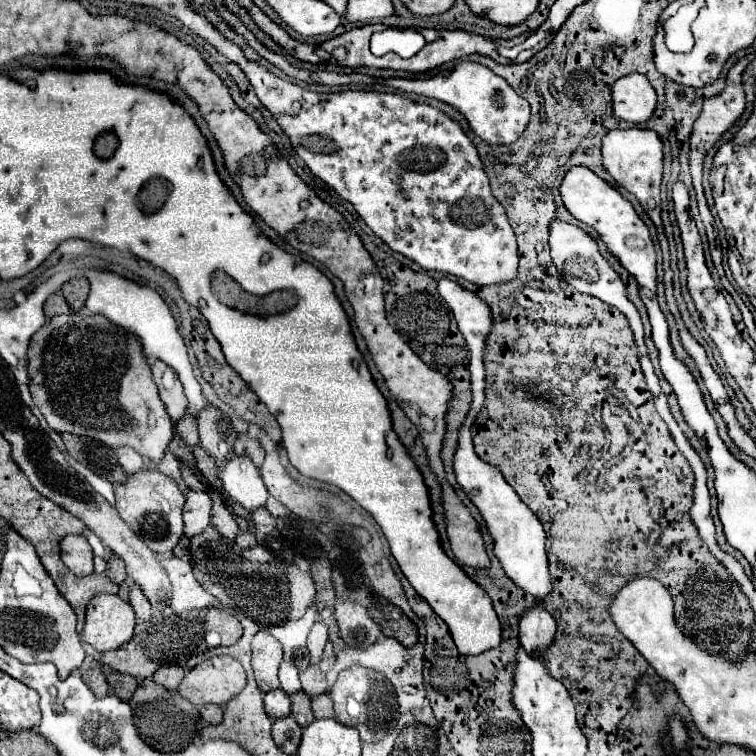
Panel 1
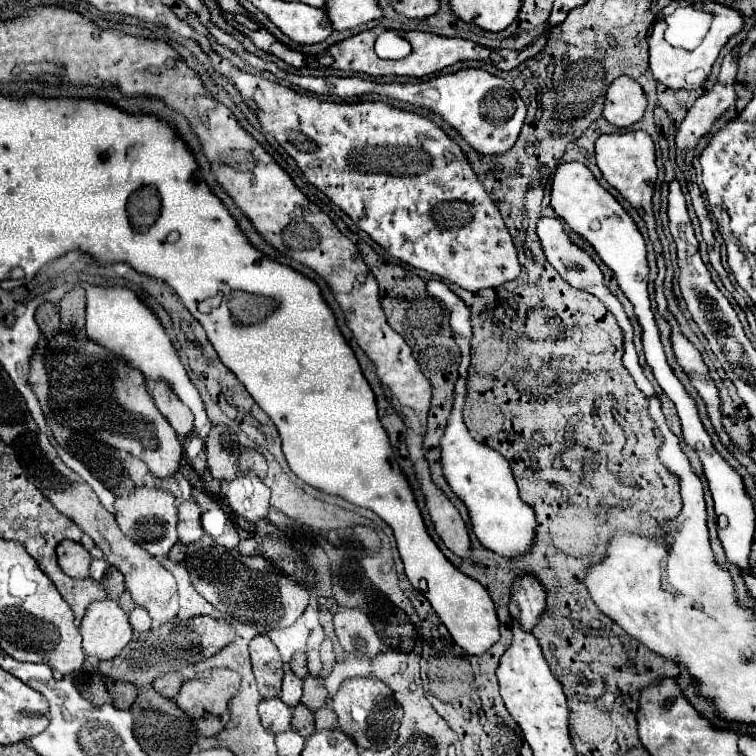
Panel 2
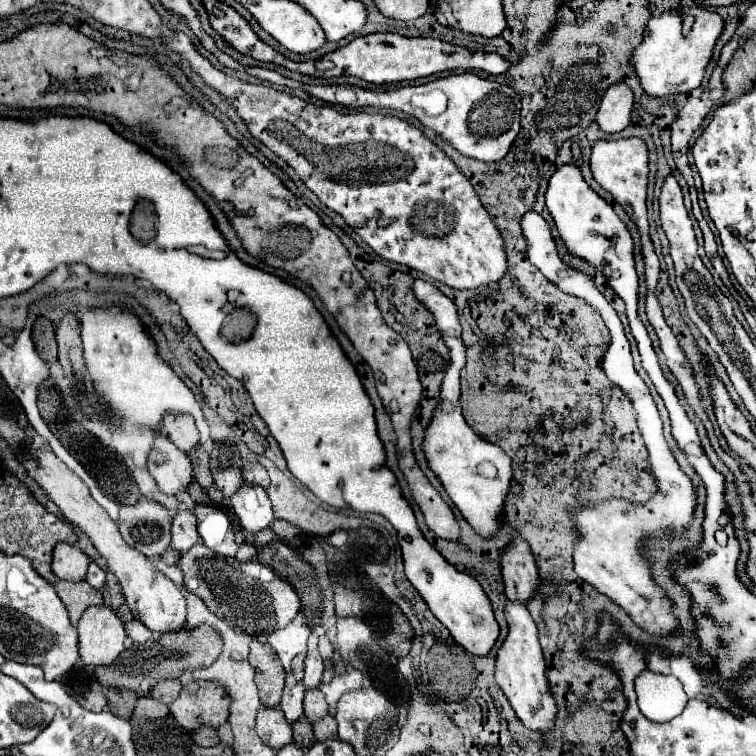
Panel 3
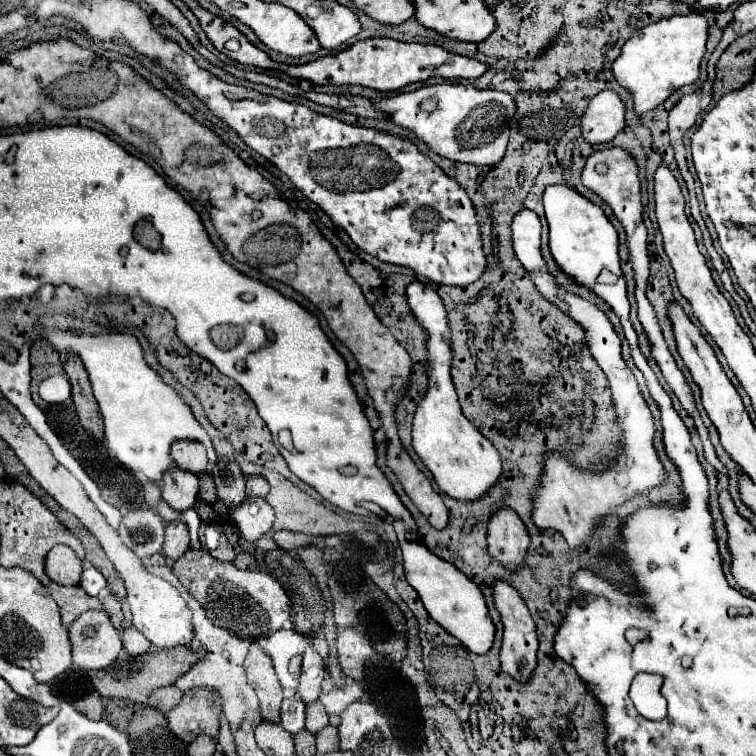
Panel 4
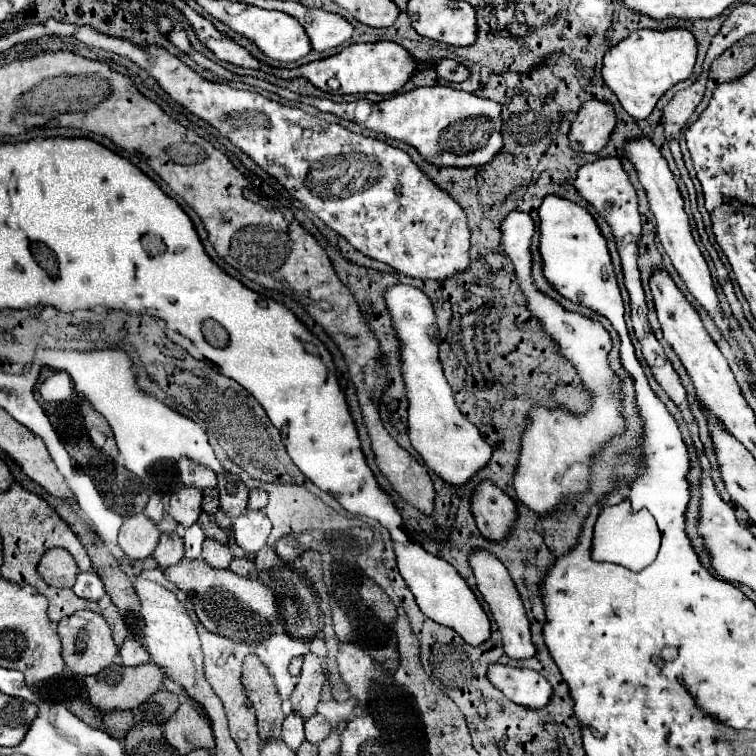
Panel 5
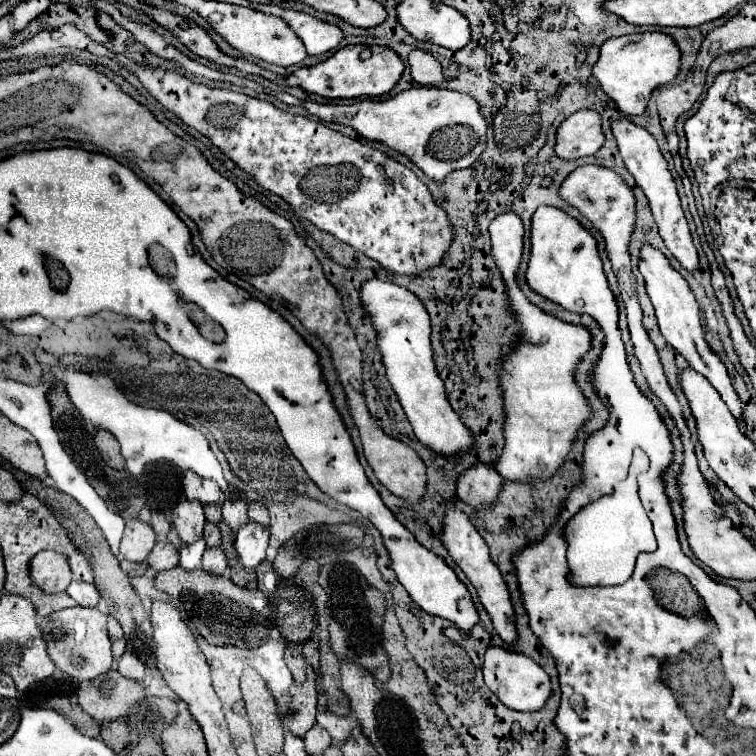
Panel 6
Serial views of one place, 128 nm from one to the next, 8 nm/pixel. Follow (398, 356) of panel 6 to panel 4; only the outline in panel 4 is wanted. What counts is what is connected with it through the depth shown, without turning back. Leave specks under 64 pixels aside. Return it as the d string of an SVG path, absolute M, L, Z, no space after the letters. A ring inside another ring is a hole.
M412 282L406 290L408 304L414 316L420 320L420 326L428 332L428 364L430 364L430 380L428 392L418 404L414 414L414 428L412 428L412 444L424 466L432 472L436 484L444 494L460 502L474 502L482 498L500 478L502 474L502 458L500 452L486 440L480 430L464 418L458 396L454 390L454 382L450 376L452 368L452 346L450 346L450 326L446 308L430 286L422 282Z

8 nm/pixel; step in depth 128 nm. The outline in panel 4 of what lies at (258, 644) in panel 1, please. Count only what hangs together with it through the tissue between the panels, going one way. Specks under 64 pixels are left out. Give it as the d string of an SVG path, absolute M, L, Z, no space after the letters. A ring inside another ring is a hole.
M252 644L248 650L244 668L246 668L250 684L254 686L256 694L260 698L262 718L278 722L280 720L280 702L284 700L284 696L282 696L282 686L274 672L270 656L258 644Z

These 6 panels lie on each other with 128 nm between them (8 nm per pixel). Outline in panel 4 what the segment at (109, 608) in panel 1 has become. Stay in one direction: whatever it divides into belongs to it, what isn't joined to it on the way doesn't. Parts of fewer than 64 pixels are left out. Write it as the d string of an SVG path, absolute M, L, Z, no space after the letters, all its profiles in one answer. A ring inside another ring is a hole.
M104 610L82 612L70 626L70 640L74 664L82 670L102 670L122 650L118 630Z

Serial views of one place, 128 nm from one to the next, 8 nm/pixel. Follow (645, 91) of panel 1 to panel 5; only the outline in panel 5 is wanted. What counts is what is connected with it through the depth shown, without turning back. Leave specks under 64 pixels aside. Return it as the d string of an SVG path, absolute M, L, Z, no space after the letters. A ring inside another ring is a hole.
M588 100L582 104L576 120L570 128L570 144L572 148L580 148L582 152L600 152L610 134L616 128L616 112L612 104L604 100Z

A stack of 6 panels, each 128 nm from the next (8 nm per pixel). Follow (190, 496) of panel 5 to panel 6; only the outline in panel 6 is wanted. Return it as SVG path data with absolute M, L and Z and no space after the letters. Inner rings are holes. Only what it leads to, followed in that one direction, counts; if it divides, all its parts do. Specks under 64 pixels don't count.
M182 500L172 510L172 526L178 530L184 544L194 542L204 530L204 510L198 500Z

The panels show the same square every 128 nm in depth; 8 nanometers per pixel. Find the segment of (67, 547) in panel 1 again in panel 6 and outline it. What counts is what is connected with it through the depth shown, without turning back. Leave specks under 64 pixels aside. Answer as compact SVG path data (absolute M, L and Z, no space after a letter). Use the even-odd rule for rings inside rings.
M52 550L38 552L30 564L30 572L34 582L48 594L64 592L72 582L72 570L68 558Z

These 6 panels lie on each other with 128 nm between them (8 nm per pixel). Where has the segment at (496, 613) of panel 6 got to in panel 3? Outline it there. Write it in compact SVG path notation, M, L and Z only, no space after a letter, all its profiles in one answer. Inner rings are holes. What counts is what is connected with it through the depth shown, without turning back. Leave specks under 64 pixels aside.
M512 602L506 604L506 620L508 620L510 632L496 656L496 682L500 690L504 692L504 696L508 698L510 706L514 708L518 720L524 724L524 728L546 736L554 728L558 706L548 686L546 662L538 642L536 624L524 604L512 604Z

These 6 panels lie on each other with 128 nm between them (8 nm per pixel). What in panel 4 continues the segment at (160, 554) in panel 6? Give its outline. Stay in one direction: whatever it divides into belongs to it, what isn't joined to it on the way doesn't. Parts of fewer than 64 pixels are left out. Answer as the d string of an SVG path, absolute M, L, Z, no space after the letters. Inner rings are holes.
M174 520L166 526L166 540L162 554L168 558L168 562L178 560L182 554L186 554L190 548L190 534L188 526L182 520Z

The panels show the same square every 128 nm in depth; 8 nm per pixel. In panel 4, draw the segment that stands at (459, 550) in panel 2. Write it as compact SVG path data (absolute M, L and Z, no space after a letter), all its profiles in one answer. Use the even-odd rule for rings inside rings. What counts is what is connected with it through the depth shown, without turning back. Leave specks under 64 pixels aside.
M396 444L388 446L386 464L394 470L398 480L404 486L404 492L410 496L410 500L416 504L416 508L428 518L432 528L442 530L448 526L448 508L444 506L440 494L434 492L428 478L416 468L408 452Z

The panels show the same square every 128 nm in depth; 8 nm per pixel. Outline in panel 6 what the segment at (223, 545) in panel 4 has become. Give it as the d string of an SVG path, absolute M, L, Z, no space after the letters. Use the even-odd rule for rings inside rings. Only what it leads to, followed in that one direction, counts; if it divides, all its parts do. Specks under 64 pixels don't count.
M206 548L204 550L204 558L202 558L202 568L206 572L212 572L216 576L222 576L228 572L228 562L226 556L220 548Z

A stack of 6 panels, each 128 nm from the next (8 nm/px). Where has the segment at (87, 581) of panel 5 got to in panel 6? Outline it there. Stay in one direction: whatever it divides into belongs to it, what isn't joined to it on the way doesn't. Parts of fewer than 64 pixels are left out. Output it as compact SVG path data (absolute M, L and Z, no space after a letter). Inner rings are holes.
M72 582L68 586L68 594L72 598L76 598L80 606L96 606L98 600L100 600L96 586L90 584L90 582Z

